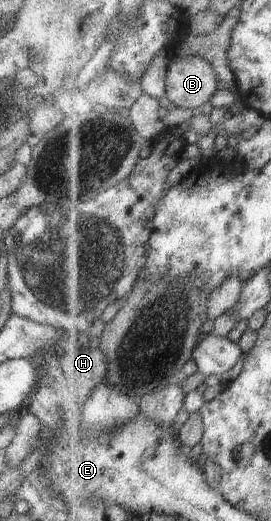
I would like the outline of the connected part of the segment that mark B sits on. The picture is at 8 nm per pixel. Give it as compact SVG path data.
M179 57L170 63L166 78L167 98L175 107L194 109L209 103L215 91L219 90L218 74L211 63L203 57Z

